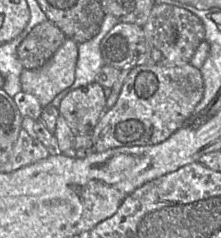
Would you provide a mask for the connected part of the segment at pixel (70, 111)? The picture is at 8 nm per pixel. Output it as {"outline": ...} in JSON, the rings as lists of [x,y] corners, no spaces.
{"outline":[[[98,82],[73,89],[58,106],[71,129],[77,134],[91,134],[107,110],[105,88]]]}

